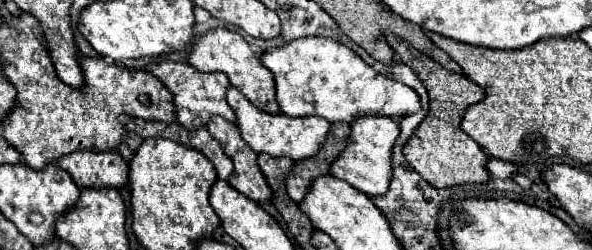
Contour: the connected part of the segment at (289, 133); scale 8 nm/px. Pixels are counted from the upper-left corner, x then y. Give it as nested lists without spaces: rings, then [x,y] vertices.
[[[233,87],[227,91],[227,101],[237,115],[237,127],[241,131],[241,137],[247,141],[247,145],[255,153],[267,153],[271,157],[289,157],[291,161],[311,159],[319,151],[323,141],[327,139],[327,133],[331,127],[331,123],[323,117],[291,119],[287,115],[269,115],[269,113],[257,109],[241,91],[237,91]]]

